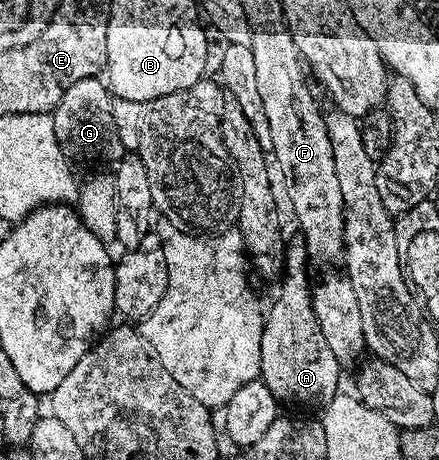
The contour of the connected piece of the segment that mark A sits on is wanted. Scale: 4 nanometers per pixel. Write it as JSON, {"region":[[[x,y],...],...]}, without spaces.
{"region":[[[296,240],[296,243],[289,245],[284,251],[284,273],[279,279],[280,295],[272,302],[272,307],[267,307],[266,317],[264,320],[264,327],[262,328],[262,356],[260,357],[260,378],[266,384],[266,388],[270,388],[270,392],[276,397],[277,403],[284,404],[284,402],[293,402],[296,406],[317,406],[323,408],[327,406],[328,401],[337,394],[341,389],[340,373],[342,367],[338,359],[334,356],[334,352],[330,352],[330,344],[326,344],[326,336],[322,336],[322,328],[318,324],[318,316],[314,316],[314,308],[312,307],[312,289],[310,281],[308,282],[308,266],[310,267],[310,257],[308,250],[304,247],[303,241]]]}

